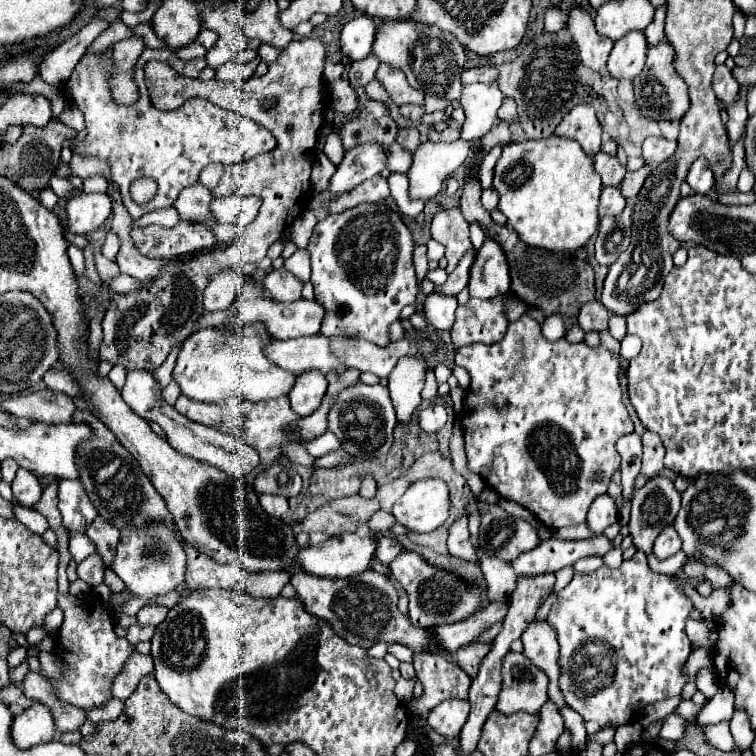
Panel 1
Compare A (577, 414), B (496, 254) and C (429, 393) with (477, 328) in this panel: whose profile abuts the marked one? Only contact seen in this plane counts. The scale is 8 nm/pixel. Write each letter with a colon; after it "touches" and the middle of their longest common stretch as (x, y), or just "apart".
A: touches (485, 343)
B: touches (489, 297)
C: apart

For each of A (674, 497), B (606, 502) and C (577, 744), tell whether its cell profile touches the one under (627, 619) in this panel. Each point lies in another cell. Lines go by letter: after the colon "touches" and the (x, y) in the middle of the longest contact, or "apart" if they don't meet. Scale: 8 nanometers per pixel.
A: touches (643, 552)
B: apart
C: touches (576, 711)

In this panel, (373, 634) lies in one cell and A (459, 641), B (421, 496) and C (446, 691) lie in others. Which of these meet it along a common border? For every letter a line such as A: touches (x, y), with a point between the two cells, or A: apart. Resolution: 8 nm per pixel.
A: touches (439, 643)
B: apart
C: touches (433, 652)

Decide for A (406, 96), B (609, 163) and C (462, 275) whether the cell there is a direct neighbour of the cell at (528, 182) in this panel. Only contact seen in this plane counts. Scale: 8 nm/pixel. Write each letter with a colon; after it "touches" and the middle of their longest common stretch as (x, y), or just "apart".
A: apart
B: touches (597, 171)
C: apart

